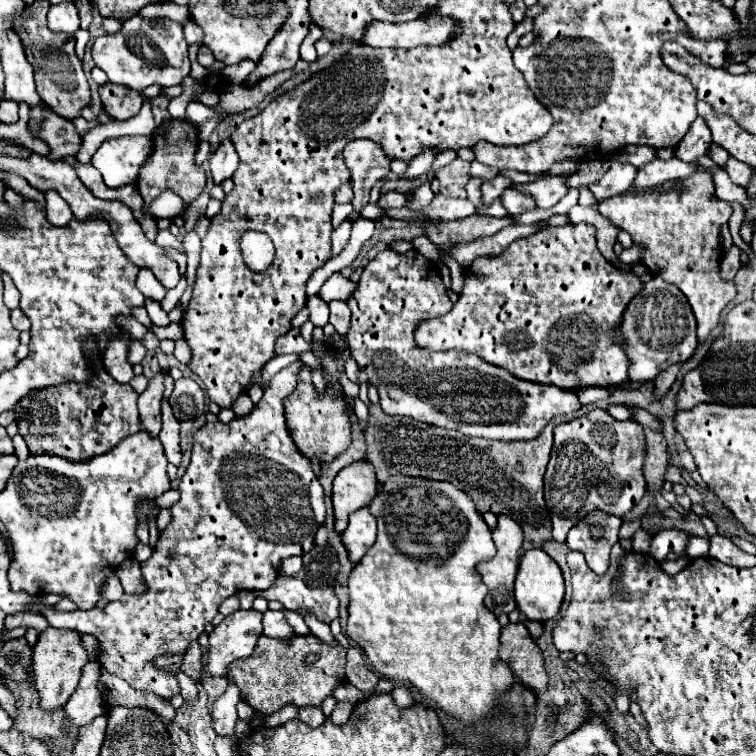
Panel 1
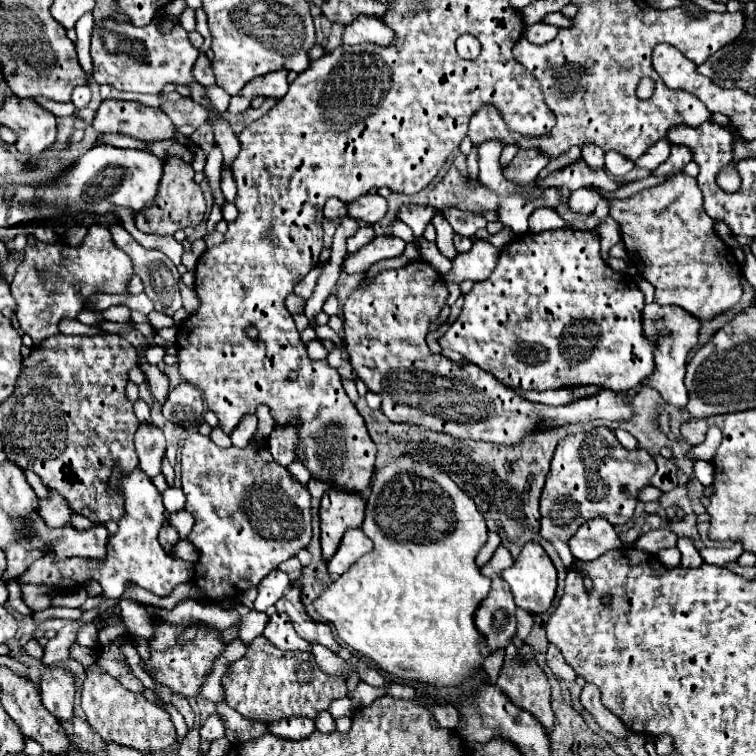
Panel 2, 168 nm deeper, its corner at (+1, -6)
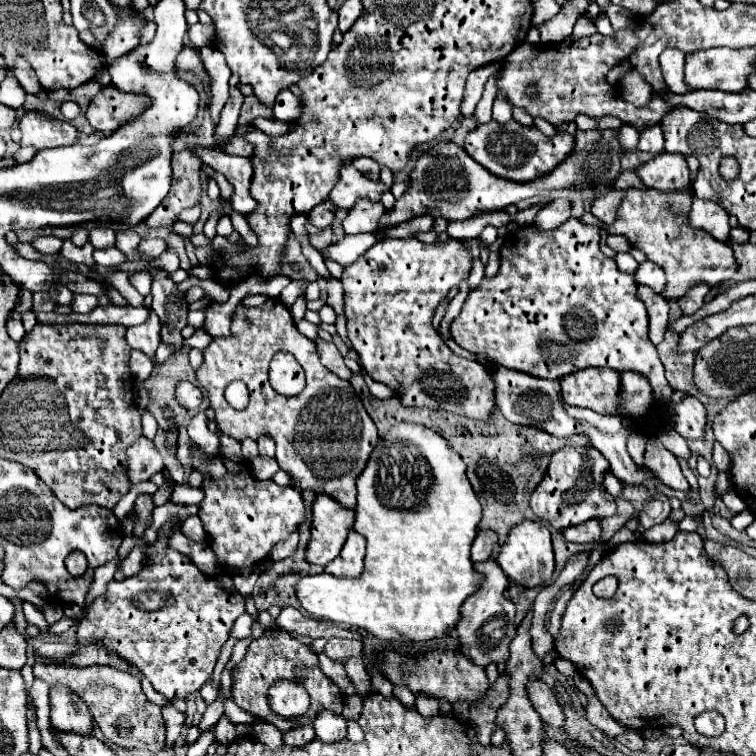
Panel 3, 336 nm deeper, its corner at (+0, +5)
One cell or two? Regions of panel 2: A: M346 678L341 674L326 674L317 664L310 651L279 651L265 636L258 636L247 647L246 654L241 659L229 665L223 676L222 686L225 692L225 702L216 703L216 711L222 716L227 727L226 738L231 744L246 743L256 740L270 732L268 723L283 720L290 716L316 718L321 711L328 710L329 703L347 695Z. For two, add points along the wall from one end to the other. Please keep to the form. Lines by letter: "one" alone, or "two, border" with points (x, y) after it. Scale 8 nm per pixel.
A: two, border (224, 702), (245, 718), (257, 719), (267, 723)

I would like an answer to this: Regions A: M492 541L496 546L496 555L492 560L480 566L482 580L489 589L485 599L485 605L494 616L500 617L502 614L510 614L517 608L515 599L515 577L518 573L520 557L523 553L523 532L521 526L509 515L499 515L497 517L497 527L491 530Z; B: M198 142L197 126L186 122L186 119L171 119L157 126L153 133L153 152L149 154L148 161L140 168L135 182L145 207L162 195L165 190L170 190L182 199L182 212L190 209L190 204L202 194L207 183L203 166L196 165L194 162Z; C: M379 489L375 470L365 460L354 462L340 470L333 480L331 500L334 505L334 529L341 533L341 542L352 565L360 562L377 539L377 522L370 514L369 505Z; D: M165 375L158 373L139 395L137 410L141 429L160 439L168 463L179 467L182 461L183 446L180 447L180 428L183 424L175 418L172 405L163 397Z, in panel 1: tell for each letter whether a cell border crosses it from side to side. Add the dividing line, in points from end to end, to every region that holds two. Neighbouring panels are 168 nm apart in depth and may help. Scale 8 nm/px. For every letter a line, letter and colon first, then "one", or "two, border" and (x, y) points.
A: one
B: one
C: two, border (368, 507), (364, 506), (356, 509), (348, 517), (346, 527), (340, 532)
D: two, border (162, 396), (160, 401), (160, 430), (157, 437)

